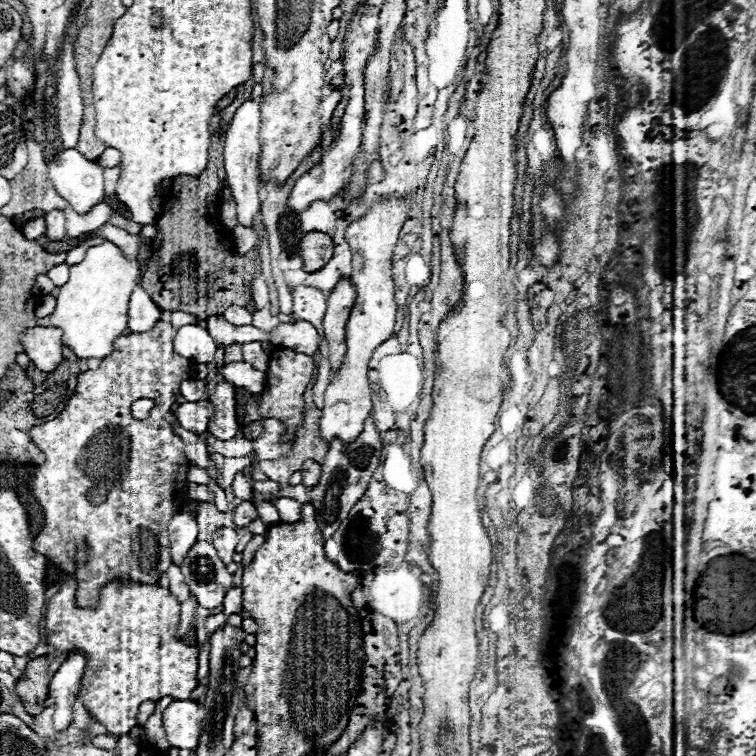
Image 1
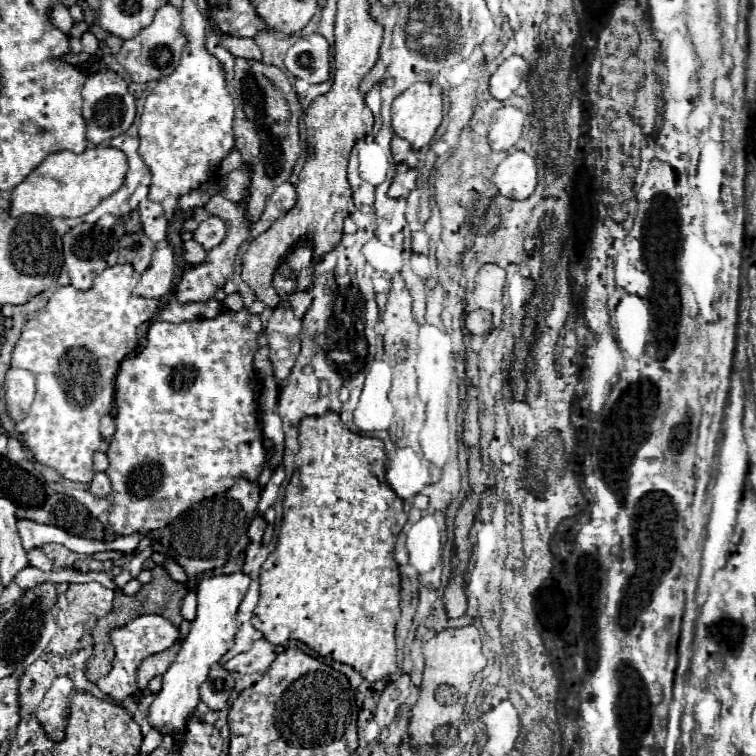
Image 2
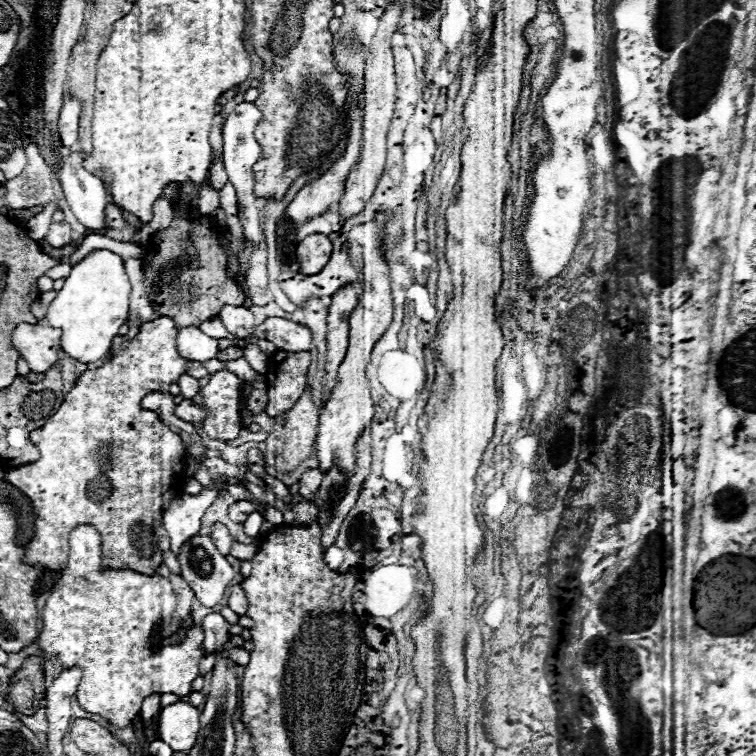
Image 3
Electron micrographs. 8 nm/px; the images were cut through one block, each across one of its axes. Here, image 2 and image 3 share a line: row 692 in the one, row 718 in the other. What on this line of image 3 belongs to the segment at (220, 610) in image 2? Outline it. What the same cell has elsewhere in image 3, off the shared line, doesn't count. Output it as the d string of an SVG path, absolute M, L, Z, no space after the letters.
M188 702L170 704L158 714L156 734L174 752L188 752L194 746L196 734L200 730L198 716L198 708L190 706Z

